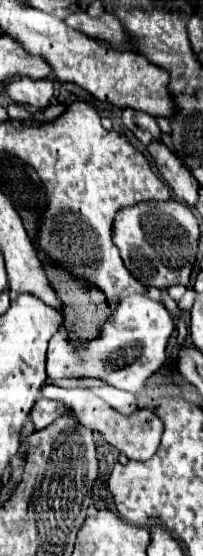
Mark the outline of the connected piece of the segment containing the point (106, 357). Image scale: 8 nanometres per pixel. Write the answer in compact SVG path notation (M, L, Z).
M144 294L126 296L106 318L96 338L76 344L64 338L62 332L50 338L46 360L48 378L98 378L108 386L136 394L146 386L146 380L164 366L166 344L172 330L174 322L160 302Z

